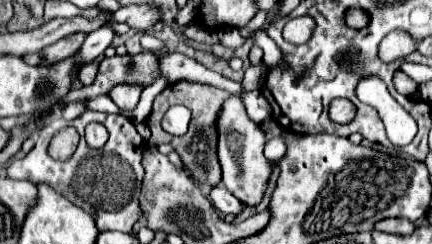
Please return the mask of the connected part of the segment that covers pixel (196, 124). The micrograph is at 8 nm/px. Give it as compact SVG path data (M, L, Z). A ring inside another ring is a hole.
M175 82L169 84L155 100L153 100L153 112L147 118L147 126L151 130L151 138L147 140L147 144L151 144L153 148L157 148L159 144L171 144L175 148L175 152L181 156L185 168L189 170L191 178L201 184L203 188L211 188L215 184L219 184L221 180L221 168L217 162L217 132L215 132L215 116L223 104L223 100L229 96L229 92L209 86L209 84L199 84L199 82ZM175 104L183 104L191 110L191 122L189 122L189 130L183 136L171 136L167 132L163 132L161 128L161 118L163 114L169 110L169 106Z

